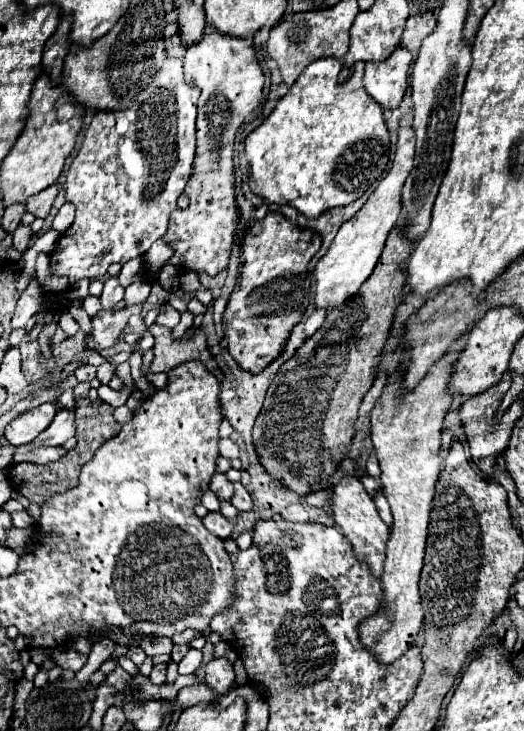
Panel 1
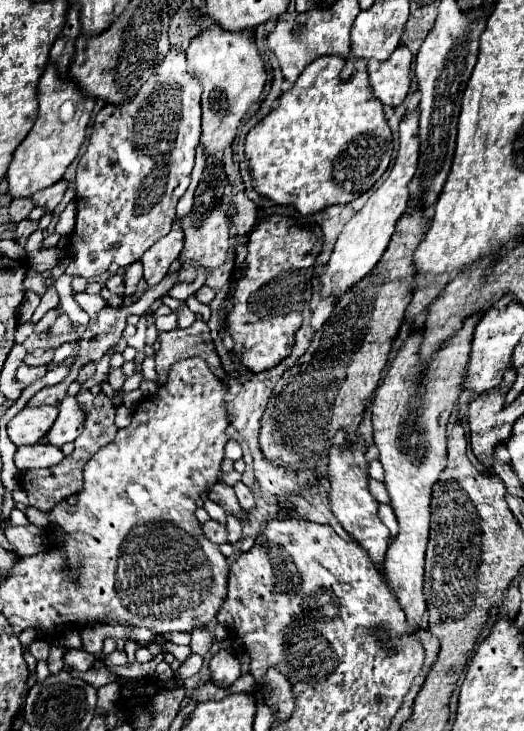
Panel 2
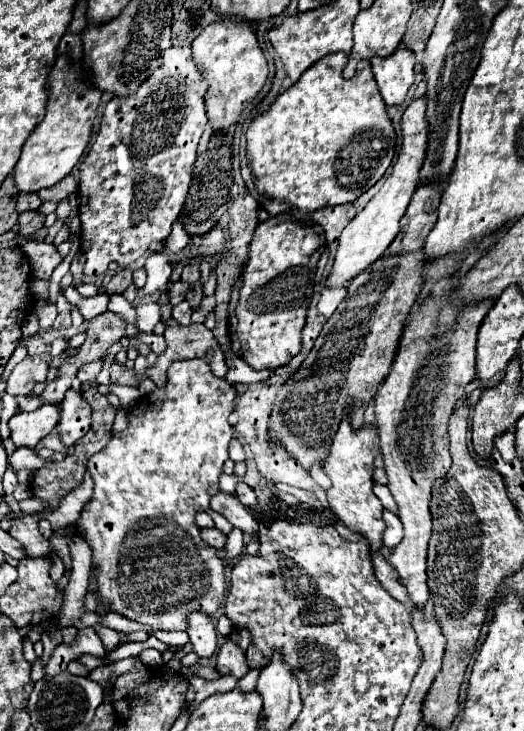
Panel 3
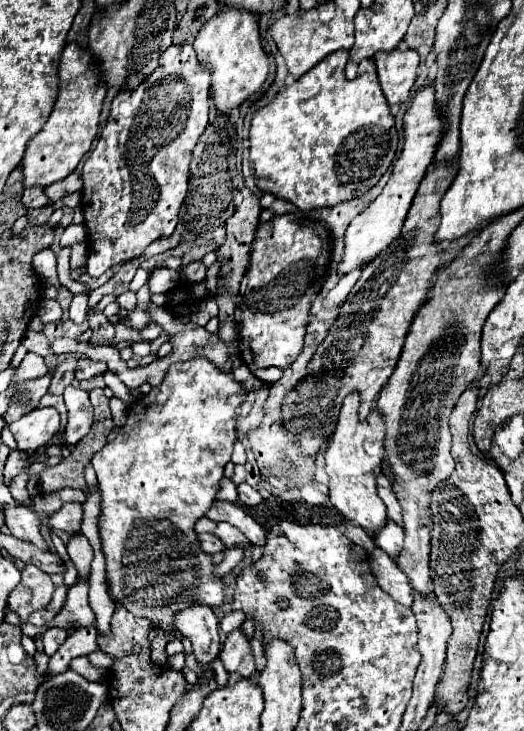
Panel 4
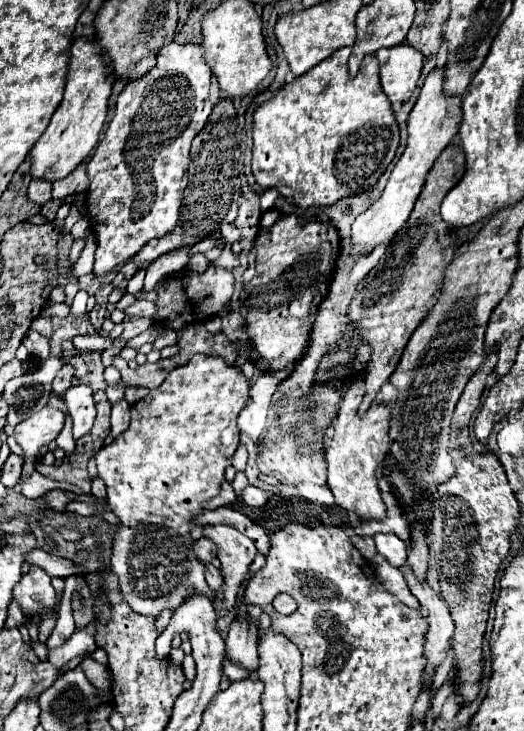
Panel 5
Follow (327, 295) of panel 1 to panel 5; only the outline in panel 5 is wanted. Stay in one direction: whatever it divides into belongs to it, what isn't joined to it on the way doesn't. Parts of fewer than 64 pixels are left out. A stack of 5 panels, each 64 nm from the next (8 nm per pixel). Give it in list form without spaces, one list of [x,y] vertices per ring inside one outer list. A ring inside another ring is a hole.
[[[434,70],[424,80],[424,86],[420,90],[420,96],[406,120],[408,124],[408,144],[400,160],[396,162],[390,180],[382,192],[382,196],[364,210],[352,224],[350,232],[350,246],[358,250],[360,254],[370,254],[378,244],[388,244],[398,230],[406,224],[414,202],[422,190],[422,184],[426,180],[428,170],[436,162],[436,158],[442,154],[442,150],[452,142],[452,138],[458,132],[460,124],[460,98],[444,96],[442,94],[442,70]]]

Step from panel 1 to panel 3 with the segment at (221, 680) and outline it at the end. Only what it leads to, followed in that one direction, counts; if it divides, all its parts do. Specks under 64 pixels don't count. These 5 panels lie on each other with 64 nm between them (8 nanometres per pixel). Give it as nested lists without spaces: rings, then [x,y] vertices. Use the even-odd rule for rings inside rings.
[[[226,640],[220,646],[216,654],[216,670],[220,676],[234,676],[234,678],[242,678],[248,672],[244,652],[232,640]]]

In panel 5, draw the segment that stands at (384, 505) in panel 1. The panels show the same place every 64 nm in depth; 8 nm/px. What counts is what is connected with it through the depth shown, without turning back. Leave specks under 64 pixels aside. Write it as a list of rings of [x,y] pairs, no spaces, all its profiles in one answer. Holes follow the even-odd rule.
[[[374,534],[376,550],[396,568],[400,568],[406,562],[406,544],[396,534]]]

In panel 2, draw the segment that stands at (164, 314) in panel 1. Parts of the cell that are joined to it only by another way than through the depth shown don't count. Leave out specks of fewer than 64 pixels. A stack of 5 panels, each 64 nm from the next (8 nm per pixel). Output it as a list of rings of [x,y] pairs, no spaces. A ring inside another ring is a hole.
[[[174,312],[156,318],[156,328],[158,328],[158,332],[162,332],[162,330],[174,330],[174,326],[178,326],[178,318],[176,318]]]

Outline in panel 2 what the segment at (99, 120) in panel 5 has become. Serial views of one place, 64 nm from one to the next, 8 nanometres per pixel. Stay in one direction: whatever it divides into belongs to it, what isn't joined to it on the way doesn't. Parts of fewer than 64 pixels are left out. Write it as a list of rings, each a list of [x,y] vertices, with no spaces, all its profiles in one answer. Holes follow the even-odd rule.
[[[48,66],[38,82],[38,118],[12,154],[12,162],[6,172],[6,182],[12,198],[30,198],[42,188],[56,184],[68,164],[76,158],[90,122],[94,100],[84,96],[74,82],[56,76],[56,66]]]

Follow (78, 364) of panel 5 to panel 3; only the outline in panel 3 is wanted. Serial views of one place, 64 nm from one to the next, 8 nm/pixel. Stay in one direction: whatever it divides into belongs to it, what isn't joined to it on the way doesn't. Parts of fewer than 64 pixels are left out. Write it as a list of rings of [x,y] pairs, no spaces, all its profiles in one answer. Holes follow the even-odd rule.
[[[98,360],[98,362],[90,362],[90,364],[82,366],[82,368],[78,370],[78,380],[80,380],[80,382],[88,382],[88,380],[92,380],[92,378],[100,372],[100,368],[102,368],[102,360]]]

